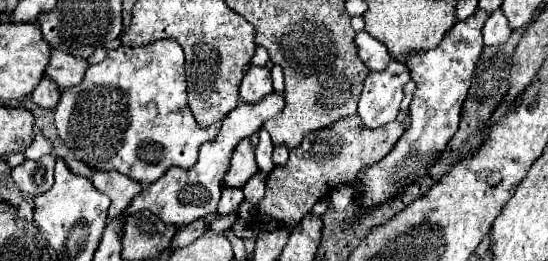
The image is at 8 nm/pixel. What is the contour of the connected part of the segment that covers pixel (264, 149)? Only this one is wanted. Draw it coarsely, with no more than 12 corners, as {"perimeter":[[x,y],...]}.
{"perimeter":[[260,130],[260,142],[256,146],[258,168],[270,172],[272,150],[270,136]]}

